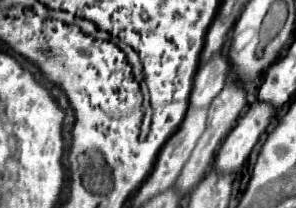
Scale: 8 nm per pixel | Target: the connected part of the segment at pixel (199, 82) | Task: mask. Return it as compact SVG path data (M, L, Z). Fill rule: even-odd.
M214 55L208 63L204 63L198 69L194 77L190 107L206 109L212 103L212 99L222 91L226 79L228 79L228 61L222 55Z

